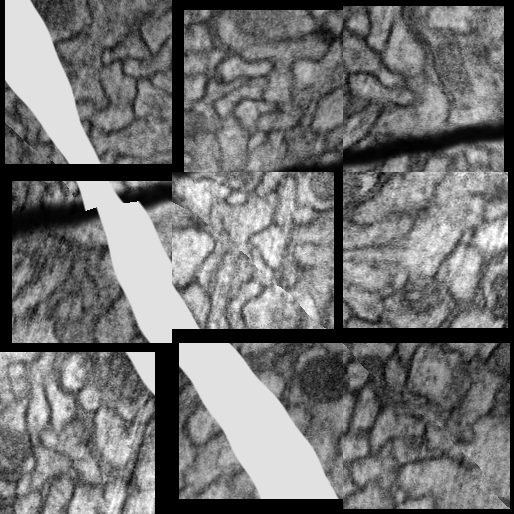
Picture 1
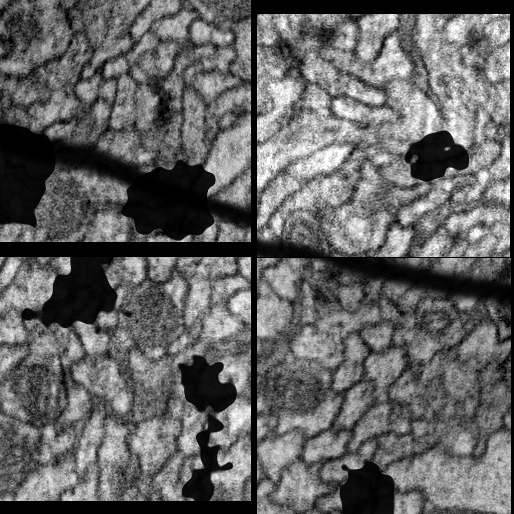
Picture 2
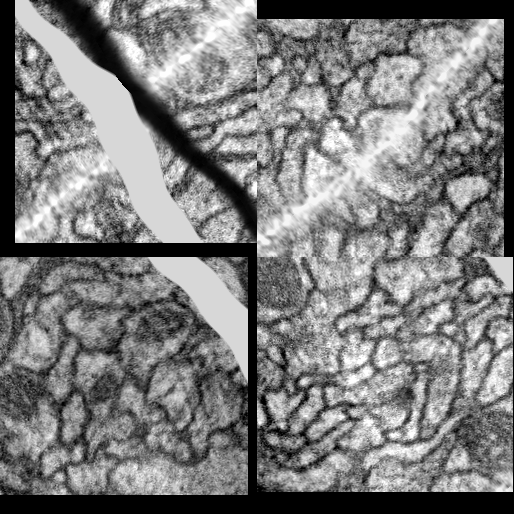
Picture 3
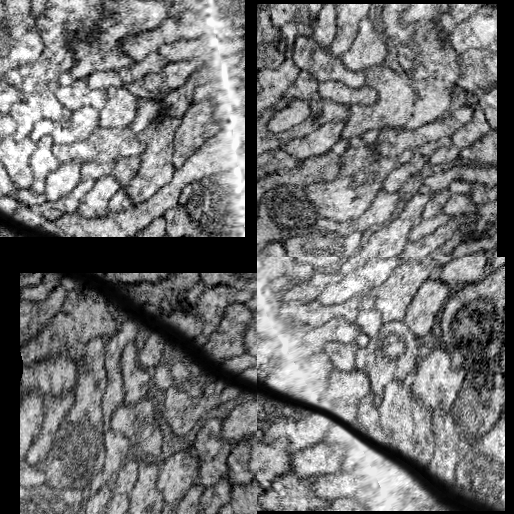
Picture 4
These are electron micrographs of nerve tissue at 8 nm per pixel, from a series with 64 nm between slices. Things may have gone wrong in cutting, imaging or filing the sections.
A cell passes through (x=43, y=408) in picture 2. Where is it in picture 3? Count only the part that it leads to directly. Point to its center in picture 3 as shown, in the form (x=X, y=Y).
(x=262, y=207)

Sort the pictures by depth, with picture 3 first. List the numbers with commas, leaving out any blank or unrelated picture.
3, 1, 4, 2

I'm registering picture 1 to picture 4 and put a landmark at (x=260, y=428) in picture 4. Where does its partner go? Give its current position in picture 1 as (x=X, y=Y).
(x=308, y=412)

